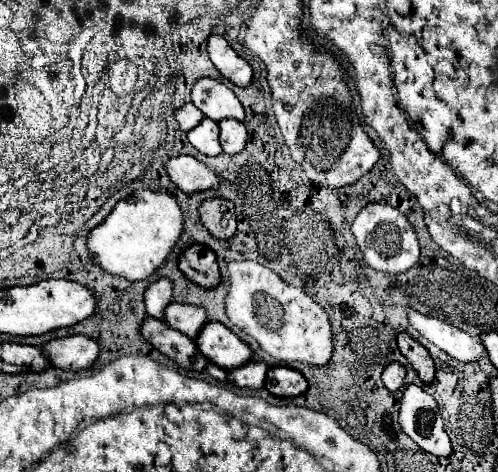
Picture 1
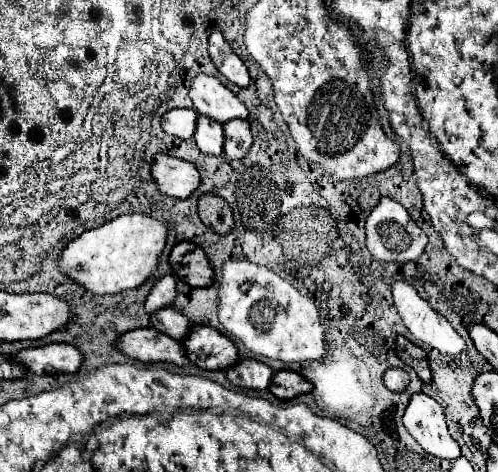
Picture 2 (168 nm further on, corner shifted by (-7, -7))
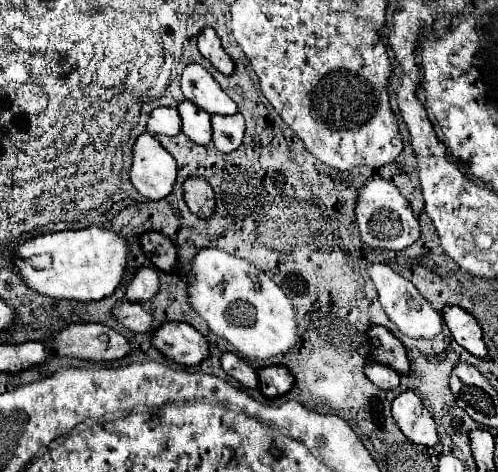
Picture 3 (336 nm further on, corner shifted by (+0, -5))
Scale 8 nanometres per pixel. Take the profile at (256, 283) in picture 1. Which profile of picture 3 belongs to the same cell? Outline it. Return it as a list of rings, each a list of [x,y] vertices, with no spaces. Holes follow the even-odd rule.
[[[200,249],[192,257],[194,283],[188,287],[188,303],[208,327],[228,339],[244,357],[266,359],[286,353],[296,341],[296,313],[286,293],[248,261],[220,249]]]

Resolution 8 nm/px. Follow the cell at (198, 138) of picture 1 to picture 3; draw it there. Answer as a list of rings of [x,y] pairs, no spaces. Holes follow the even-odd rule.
[[[186,99],[176,109],[178,109],[180,119],[182,119],[182,133],[198,145],[204,145],[204,143],[208,145],[212,139],[210,115]]]

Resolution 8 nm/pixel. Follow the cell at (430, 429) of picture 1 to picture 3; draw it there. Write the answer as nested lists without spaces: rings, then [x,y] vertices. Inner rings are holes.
[[[404,391],[392,401],[392,415],[400,427],[400,431],[414,443],[420,445],[436,445],[438,433],[432,415],[424,407],[424,403],[412,393]]]

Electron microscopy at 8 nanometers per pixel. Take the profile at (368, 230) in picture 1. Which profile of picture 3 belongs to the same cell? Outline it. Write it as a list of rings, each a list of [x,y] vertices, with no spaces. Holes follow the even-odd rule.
[[[372,177],[364,183],[364,187],[358,191],[356,199],[356,223],[360,229],[360,239],[374,247],[374,249],[406,249],[420,237],[420,225],[416,217],[412,215],[410,203],[400,195],[398,187],[382,177]]]

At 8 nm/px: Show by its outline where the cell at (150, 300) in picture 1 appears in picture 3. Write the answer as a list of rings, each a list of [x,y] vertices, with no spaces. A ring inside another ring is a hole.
[[[140,267],[126,285],[126,297],[132,303],[146,303],[156,293],[158,293],[158,275],[154,269],[148,267]]]

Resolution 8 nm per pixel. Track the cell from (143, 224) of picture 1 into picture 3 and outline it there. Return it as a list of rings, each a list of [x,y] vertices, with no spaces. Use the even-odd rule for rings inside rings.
[[[88,227],[80,231],[60,231],[36,235],[16,247],[14,267],[22,283],[52,299],[98,301],[114,293],[126,267],[128,247],[122,237],[108,229]]]

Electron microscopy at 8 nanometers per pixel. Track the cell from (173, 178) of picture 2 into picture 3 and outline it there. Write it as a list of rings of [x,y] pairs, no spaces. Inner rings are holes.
[[[142,133],[132,147],[130,181],[136,191],[150,199],[164,199],[176,181],[176,161],[150,133]]]

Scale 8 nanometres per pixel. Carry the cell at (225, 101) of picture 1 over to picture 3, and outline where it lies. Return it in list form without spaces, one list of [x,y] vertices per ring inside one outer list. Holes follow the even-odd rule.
[[[198,63],[186,65],[182,73],[182,93],[188,101],[194,101],[200,109],[214,115],[236,113],[236,103],[226,95],[226,91],[216,83],[216,79]]]

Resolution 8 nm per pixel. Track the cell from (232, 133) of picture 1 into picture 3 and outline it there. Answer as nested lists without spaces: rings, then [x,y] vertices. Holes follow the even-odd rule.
[[[212,115],[212,143],[222,153],[232,153],[240,147],[244,137],[244,117],[234,115]]]

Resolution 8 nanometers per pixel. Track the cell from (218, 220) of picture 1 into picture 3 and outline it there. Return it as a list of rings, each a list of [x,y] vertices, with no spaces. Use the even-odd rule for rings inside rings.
[[[194,175],[184,181],[184,201],[188,209],[202,219],[208,219],[214,213],[214,191],[202,177]]]

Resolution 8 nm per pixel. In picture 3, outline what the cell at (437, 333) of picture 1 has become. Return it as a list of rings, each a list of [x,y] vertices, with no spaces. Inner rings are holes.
[[[374,263],[374,265],[368,265],[366,267],[372,283],[376,285],[376,291],[378,291],[378,299],[386,311],[386,315],[390,317],[390,321],[402,331],[406,333],[408,337],[422,337],[422,339],[432,339],[436,337],[436,333],[440,333],[442,329],[442,315],[432,309],[432,305],[418,293],[418,289],[408,281],[404,279],[402,275],[398,275],[396,271],[392,271],[388,265],[382,265],[382,263]]]

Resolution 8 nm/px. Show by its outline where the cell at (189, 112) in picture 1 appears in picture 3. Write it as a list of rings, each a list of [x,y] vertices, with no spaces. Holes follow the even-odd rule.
[[[156,107],[150,113],[146,123],[146,131],[152,135],[178,135],[180,133],[180,117],[172,107]]]

